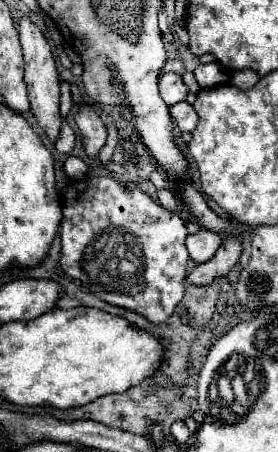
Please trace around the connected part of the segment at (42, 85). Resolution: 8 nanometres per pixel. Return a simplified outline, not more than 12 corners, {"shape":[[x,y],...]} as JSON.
{"shape":[[27,18],[17,24],[37,124],[55,144],[59,76],[51,46]]}

